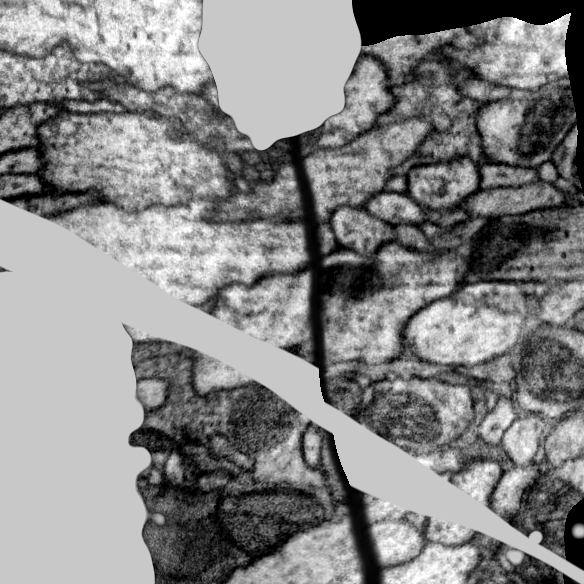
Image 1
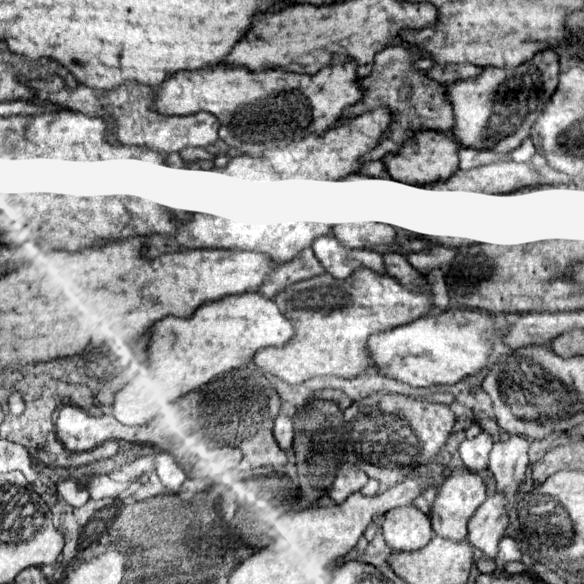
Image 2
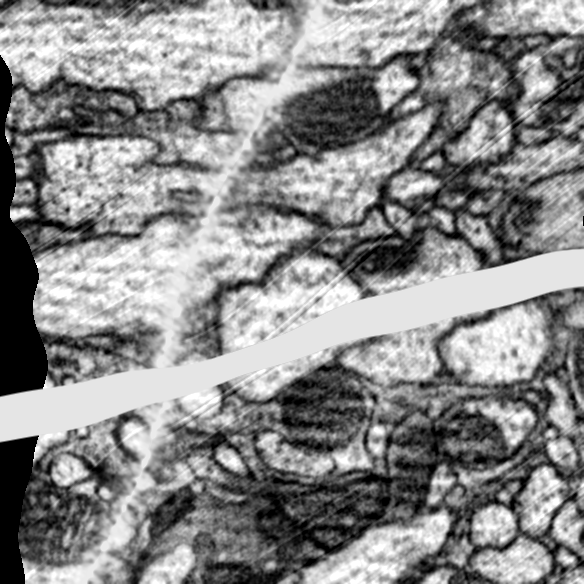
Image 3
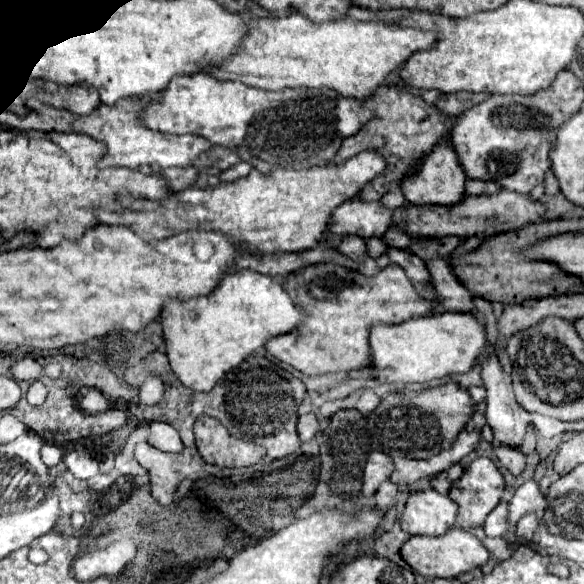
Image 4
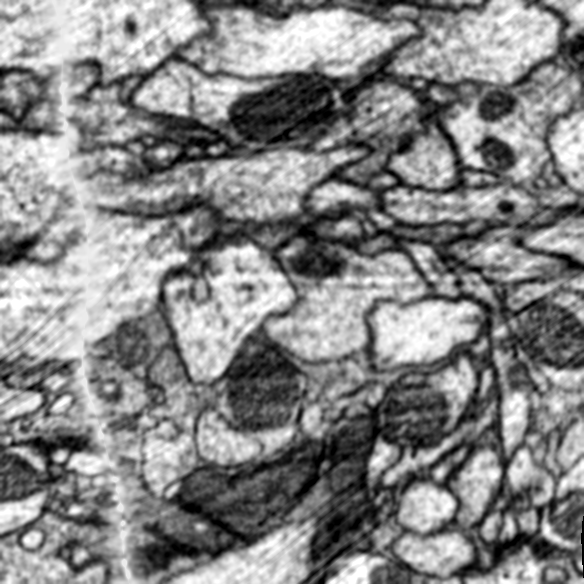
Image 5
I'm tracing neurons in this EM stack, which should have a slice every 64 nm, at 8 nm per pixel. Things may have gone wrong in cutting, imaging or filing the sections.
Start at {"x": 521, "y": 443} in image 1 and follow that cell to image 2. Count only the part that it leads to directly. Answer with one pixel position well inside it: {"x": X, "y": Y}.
{"x": 510, "y": 460}

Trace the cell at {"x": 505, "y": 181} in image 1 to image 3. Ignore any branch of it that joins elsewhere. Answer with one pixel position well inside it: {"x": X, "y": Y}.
{"x": 530, "y": 136}

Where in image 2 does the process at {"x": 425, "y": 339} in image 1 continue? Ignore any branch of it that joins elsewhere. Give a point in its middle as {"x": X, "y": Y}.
{"x": 437, "y": 350}

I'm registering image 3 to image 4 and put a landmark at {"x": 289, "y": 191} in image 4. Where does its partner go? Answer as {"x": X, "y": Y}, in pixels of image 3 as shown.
{"x": 330, "y": 170}

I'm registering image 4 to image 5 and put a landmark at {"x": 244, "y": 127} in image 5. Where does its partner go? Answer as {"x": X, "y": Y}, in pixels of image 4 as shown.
{"x": 253, "y": 146}

